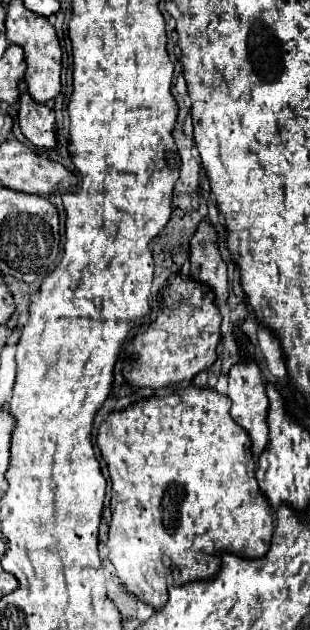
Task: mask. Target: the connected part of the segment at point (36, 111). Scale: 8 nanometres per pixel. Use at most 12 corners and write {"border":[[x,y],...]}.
{"border":[[19,83],[19,127],[39,149],[57,145],[53,109]]}

